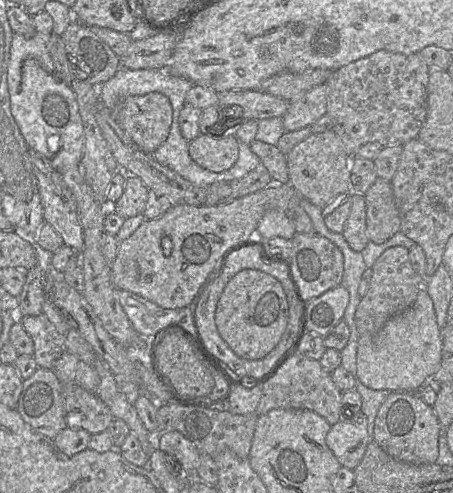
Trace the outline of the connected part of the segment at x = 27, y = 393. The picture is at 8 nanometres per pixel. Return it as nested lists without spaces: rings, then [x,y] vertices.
[[[38,367],[34,374],[23,381],[22,393],[16,410],[22,419],[36,433],[53,439],[67,427],[64,417],[64,389],[61,382],[51,369]]]

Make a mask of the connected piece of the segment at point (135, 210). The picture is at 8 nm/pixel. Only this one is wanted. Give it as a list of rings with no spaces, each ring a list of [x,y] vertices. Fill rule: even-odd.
[[[127,175],[124,190],[121,197],[112,204],[112,209],[116,214],[124,219],[142,214],[149,189],[142,182],[142,180],[135,175]]]

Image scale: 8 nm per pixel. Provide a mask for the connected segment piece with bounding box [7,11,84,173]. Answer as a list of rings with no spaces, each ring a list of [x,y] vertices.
[[[41,11],[38,14],[32,16],[33,23],[35,26],[35,34],[32,38],[25,38],[24,36],[20,34],[13,34],[11,46],[10,46],[10,54],[9,54],[9,61],[8,61],[8,67],[7,67],[7,87],[8,92],[10,96],[10,110],[11,114],[20,130],[21,135],[23,136],[25,143],[29,147],[29,149],[33,149],[43,156],[47,158],[50,165],[57,170],[60,173],[63,173],[69,169],[72,169],[74,167],[78,167],[80,160],[83,155],[83,146],[84,146],[84,129],[83,129],[83,123],[82,119],[79,114],[79,107],[78,103],[75,98],[74,92],[71,90],[71,88],[59,77],[59,74],[57,73],[54,64],[52,62],[52,59],[48,53],[47,50],[47,43],[50,39],[50,36],[52,34],[53,30],[53,20],[52,17],[45,11]]]

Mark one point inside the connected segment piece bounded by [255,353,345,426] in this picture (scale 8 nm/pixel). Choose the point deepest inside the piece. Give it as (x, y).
(301, 383)

